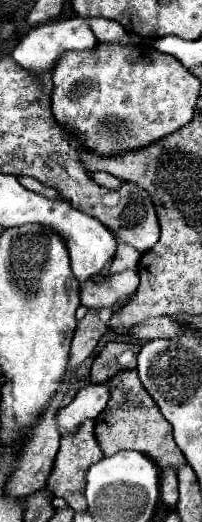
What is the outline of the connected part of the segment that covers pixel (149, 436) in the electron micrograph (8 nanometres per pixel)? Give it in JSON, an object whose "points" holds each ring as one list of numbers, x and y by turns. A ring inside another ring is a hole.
{"points":[[122,370,120,374,112,376,106,386,110,388,110,400,104,408,104,412,96,418,96,440,104,452,104,456,112,456,120,450,136,450,146,454,148,458,152,458,158,468,166,470,180,470,186,460,180,454,178,460,178,446,172,438,172,426,168,424,168,420,160,414,156,402,152,400,152,396,144,390,142,382,138,380,136,370]]}

